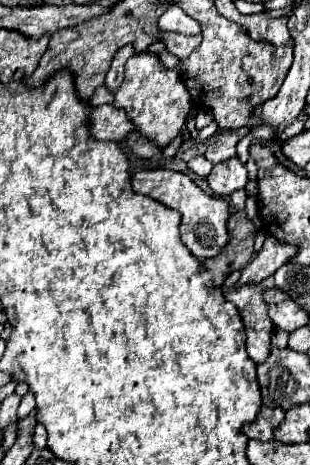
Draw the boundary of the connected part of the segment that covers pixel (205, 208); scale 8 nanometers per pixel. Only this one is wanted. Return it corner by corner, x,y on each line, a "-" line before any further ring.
148,169
148,171
136,171
132,175
132,191
148,195
172,209
176,209
182,215
180,221
180,239
196,257
214,257
220,247
228,241
226,221
230,215
228,203
220,197
206,195
186,173
170,171
170,169

